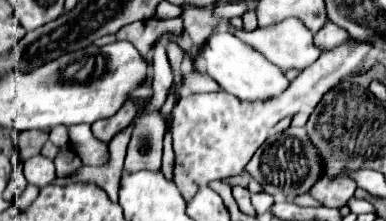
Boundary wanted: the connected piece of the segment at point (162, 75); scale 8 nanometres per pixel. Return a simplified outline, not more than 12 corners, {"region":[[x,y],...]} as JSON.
{"region":[[165,48],[152,50],[152,100],[146,112],[160,109],[168,97],[173,71]]}

